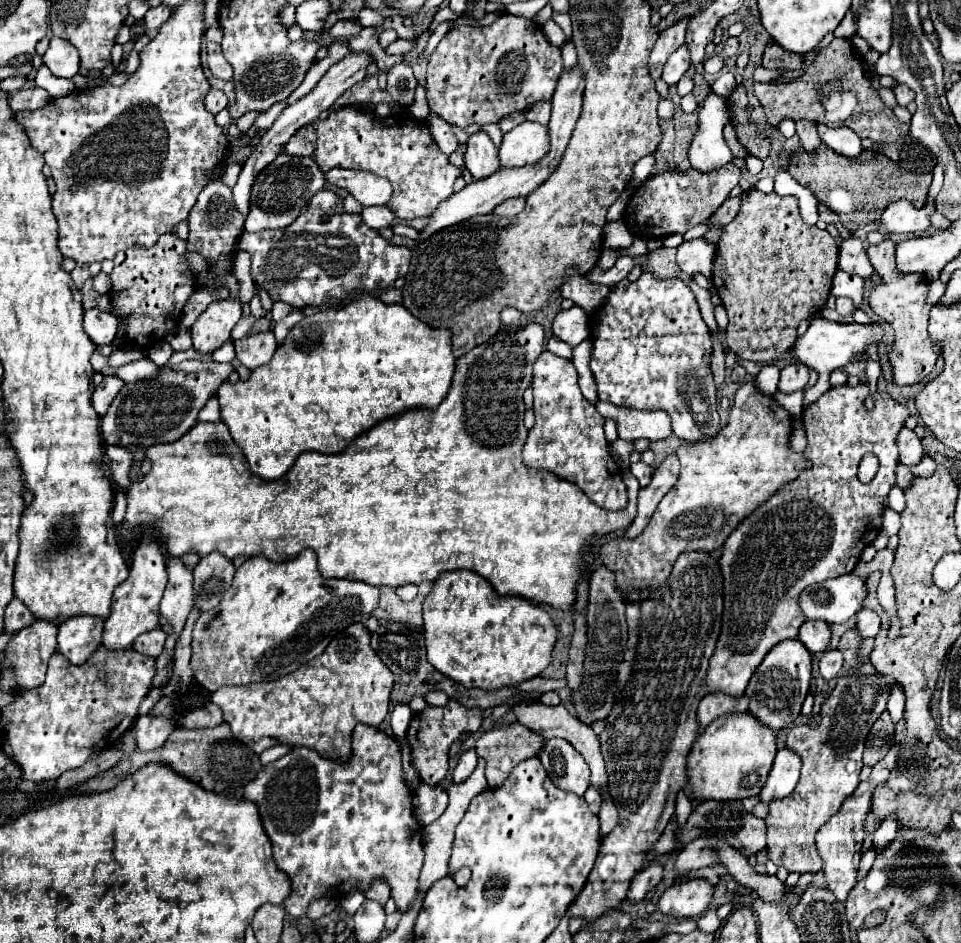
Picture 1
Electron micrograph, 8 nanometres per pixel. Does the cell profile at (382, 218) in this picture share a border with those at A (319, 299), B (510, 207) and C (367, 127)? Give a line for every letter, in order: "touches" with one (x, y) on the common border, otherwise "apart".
A: touches (366, 224)
B: apart
C: touches (392, 210)

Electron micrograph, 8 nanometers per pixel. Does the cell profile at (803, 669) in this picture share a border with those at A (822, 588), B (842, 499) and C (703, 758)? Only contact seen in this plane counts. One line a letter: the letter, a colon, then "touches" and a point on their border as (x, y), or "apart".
A: apart
B: touches (764, 658)
C: touches (760, 722)

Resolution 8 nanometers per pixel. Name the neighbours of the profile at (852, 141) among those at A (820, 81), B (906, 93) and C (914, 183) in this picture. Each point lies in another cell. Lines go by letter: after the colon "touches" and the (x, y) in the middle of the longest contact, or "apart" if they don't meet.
A: touches (841, 126)
B: apart
C: touches (841, 154)

